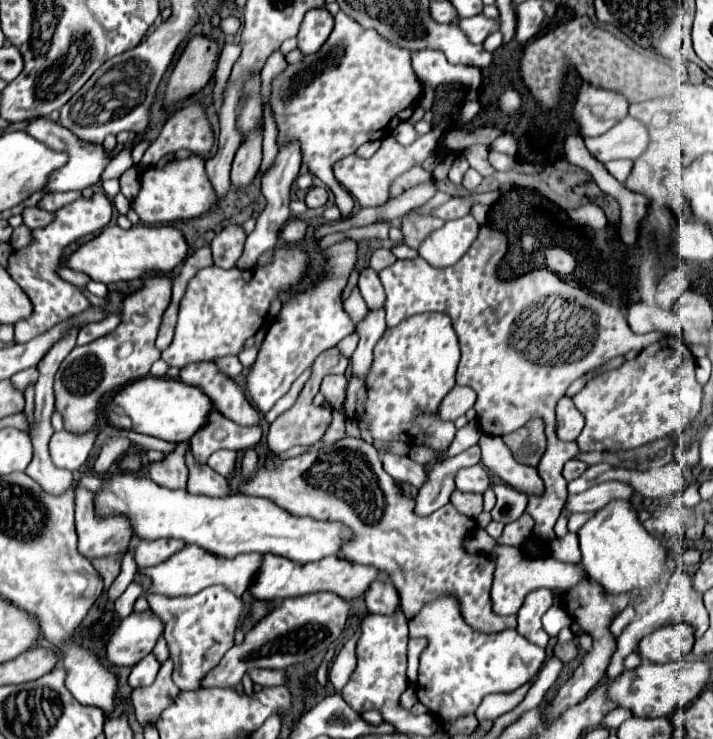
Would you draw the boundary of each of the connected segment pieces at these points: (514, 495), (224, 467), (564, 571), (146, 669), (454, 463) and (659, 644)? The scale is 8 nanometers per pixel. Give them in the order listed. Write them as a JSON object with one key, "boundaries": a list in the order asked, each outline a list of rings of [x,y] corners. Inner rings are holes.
{"boundaries":[[[[500,483],[500,485],[492,485],[494,493],[496,493],[496,505],[494,509],[490,511],[492,519],[494,521],[500,521],[500,523],[512,523],[516,519],[522,517],[522,513],[526,511],[526,505],[528,505],[528,497],[520,491],[514,491],[512,487]]],[[[220,449],[220,451],[216,451],[216,453],[208,459],[208,465],[210,465],[214,471],[218,471],[220,475],[228,475],[228,473],[234,469],[236,457],[238,457],[236,451]]],[[[496,545],[490,551],[490,559],[496,565],[494,571],[494,583],[492,583],[492,603],[494,603],[494,611],[498,615],[512,615],[520,609],[524,597],[540,587],[546,589],[570,589],[574,587],[574,583],[580,583],[584,577],[584,571],[580,565],[572,565],[572,563],[562,563],[556,561],[554,557],[546,557],[546,559],[524,559],[522,551],[518,547],[508,547],[508,545]]],[[[148,653],[148,655],[132,669],[132,673],[130,673],[130,677],[128,677],[130,687],[136,689],[136,687],[146,687],[146,685],[150,685],[150,683],[156,679],[158,669],[160,669],[158,659],[154,657],[154,653]]],[[[474,445],[462,453],[458,453],[456,457],[444,459],[440,463],[436,463],[432,469],[428,469],[428,481],[420,487],[418,495],[416,495],[416,515],[426,517],[434,511],[438,511],[440,507],[444,507],[450,501],[450,493],[454,491],[454,475],[458,469],[462,467],[470,467],[480,463],[480,447]]],[[[678,623],[678,625],[666,625],[662,629],[656,629],[654,633],[646,635],[638,643],[638,655],[642,661],[650,663],[668,663],[668,661],[680,661],[684,659],[694,645],[694,629]]]]}

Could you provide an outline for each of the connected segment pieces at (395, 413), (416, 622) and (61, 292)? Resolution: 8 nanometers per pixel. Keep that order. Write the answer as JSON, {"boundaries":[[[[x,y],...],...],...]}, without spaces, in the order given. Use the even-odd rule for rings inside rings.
{"boundaries":[[[[420,313],[420,315],[412,315],[412,317],[404,319],[404,323],[398,323],[396,327],[386,327],[384,335],[380,337],[380,341],[378,341],[376,347],[374,347],[374,361],[372,361],[372,367],[370,367],[370,371],[368,371],[368,375],[366,375],[366,383],[364,383],[364,385],[366,385],[368,399],[366,399],[366,403],[364,403],[362,419],[366,421],[372,439],[374,439],[374,441],[404,441],[404,443],[408,443],[408,445],[424,445],[424,447],[430,447],[430,449],[434,449],[434,451],[438,451],[438,453],[444,453],[444,451],[450,447],[450,443],[452,443],[452,439],[454,439],[454,435],[456,435],[456,427],[454,427],[452,421],[442,421],[442,419],[438,417],[438,405],[440,405],[442,399],[448,395],[448,391],[454,387],[454,373],[456,373],[458,361],[460,361],[458,339],[456,339],[456,333],[454,333],[454,329],[452,329],[452,321],[450,321],[448,315],[444,315],[444,313]]],[[[442,595],[426,603],[408,627],[410,637],[428,639],[418,669],[418,701],[442,721],[456,721],[474,713],[490,693],[510,693],[522,687],[536,677],[546,659],[546,649],[532,645],[516,629],[482,633],[468,627],[454,595]]],[[[98,189],[98,191],[94,191],[94,195],[90,199],[80,197],[80,199],[72,201],[72,203],[68,203],[66,207],[62,207],[60,211],[56,211],[54,223],[50,223],[44,229],[34,229],[34,233],[32,233],[34,243],[30,247],[14,251],[10,255],[8,273],[28,293],[28,297],[30,297],[30,301],[34,305],[34,313],[26,321],[20,321],[16,325],[16,343],[26,343],[28,339],[48,331],[56,323],[60,323],[64,319],[70,319],[70,317],[82,313],[86,307],[90,307],[88,299],[80,293],[80,289],[66,283],[64,279],[60,279],[56,275],[56,269],[60,265],[62,251],[74,239],[80,239],[84,235],[92,235],[92,233],[104,229],[110,223],[112,213],[114,213],[112,199],[102,189]]]]}

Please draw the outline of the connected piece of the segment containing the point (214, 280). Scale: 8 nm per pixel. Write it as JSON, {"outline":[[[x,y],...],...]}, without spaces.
{"outline":[[[280,247],[276,249],[274,261],[266,267],[226,271],[210,265],[198,271],[182,297],[176,335],[172,345],[162,353],[162,361],[170,367],[184,367],[196,361],[210,361],[212,357],[238,355],[242,351],[242,343],[262,327],[272,299],[280,291],[290,291],[298,285],[298,281],[302,281],[306,263],[308,257],[302,249]]]}

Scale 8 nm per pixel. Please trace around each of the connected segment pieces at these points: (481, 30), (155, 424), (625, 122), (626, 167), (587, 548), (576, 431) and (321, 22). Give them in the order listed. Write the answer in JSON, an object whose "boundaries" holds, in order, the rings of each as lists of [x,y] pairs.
{"boundaries":[[[[476,15],[476,17],[470,17],[470,19],[460,19],[458,27],[466,33],[466,37],[472,43],[482,43],[492,31],[498,29],[498,21],[486,19],[484,15]]],[[[144,377],[116,391],[112,399],[102,407],[102,413],[106,415],[106,421],[112,427],[152,435],[172,443],[182,443],[188,441],[208,421],[212,409],[212,401],[198,387],[186,385],[176,379]]],[[[622,119],[614,129],[600,137],[586,139],[586,149],[592,157],[596,157],[600,163],[612,161],[612,159],[636,159],[644,153],[648,145],[648,129],[632,119]]],[[[612,161],[612,163],[606,163],[604,167],[612,177],[616,177],[620,183],[624,183],[632,171],[632,161]]],[[[612,499],[578,529],[582,567],[608,593],[624,593],[630,589],[650,589],[664,573],[666,549],[638,521],[638,513],[630,501]]],[[[564,395],[556,405],[556,435],[562,441],[576,441],[584,427],[584,415],[574,407],[572,399]]],[[[326,7],[308,11],[300,25],[298,49],[302,53],[316,53],[332,33],[332,27],[334,27],[334,17],[328,13]]]]}

